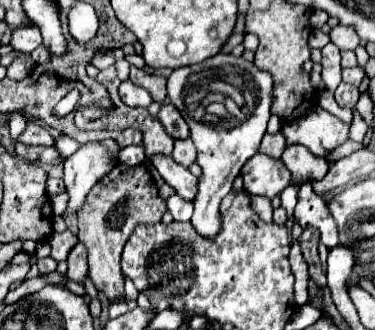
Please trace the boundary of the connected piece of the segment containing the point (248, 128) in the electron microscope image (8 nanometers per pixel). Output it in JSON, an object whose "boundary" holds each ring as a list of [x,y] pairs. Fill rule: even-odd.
{"boundary":[[[216,54],[200,64],[176,68],[168,76],[168,98],[184,116],[190,128],[190,138],[198,150],[198,164],[202,168],[192,216],[194,228],[202,236],[214,238],[218,234],[218,206],[230,192],[232,182],[240,174],[244,162],[252,158],[260,148],[260,140],[270,118],[270,92],[272,76],[258,70],[252,62],[246,62],[242,56],[236,58],[232,54]],[[224,78],[236,78],[236,90],[240,92],[240,98],[234,100],[228,94],[220,94],[222,88],[230,88]],[[214,88],[218,88],[218,92],[214,92]]]}

